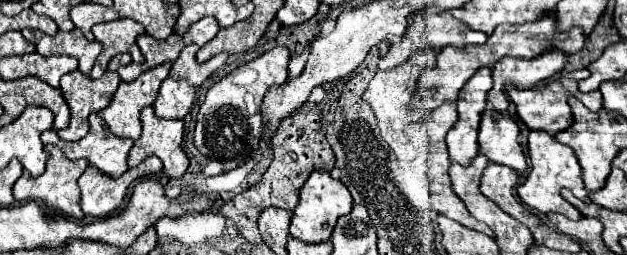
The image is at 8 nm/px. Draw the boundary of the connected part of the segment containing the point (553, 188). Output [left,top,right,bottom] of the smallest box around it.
[518,131,591,221]

